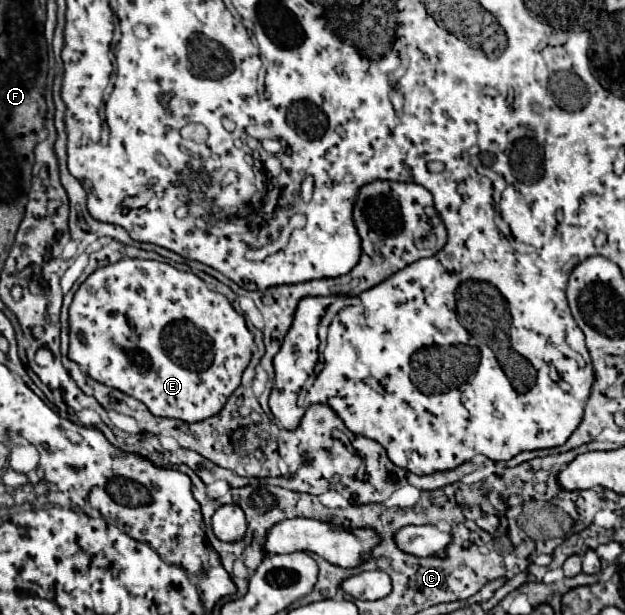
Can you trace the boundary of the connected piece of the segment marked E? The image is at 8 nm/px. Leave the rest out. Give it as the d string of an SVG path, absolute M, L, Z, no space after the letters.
M124 258L116 264L110 264L110 266L104 266L104 268L98 268L96 272L92 272L82 284L80 288L76 290L74 294L74 300L70 304L70 352L68 356L78 362L80 366L88 366L88 374L110 386L110 388L118 388L122 390L124 394L128 396L134 396L138 398L140 402L144 402L150 412L154 416L166 416L166 418L178 418L182 422L198 422L198 420L206 420L214 414L218 414L222 410L222 406L226 404L228 396L240 386L240 378L242 378L242 372L244 368L248 366L250 362L250 346L254 342L254 336L252 332L246 328L246 322L244 322L244 316L240 316L232 304L228 302L228 298L220 292L214 292L214 290L208 290L206 284L192 272L184 272L184 270L178 270L178 268L172 268L170 264L164 264L164 262L154 262L154 260L138 260L138 258Z

